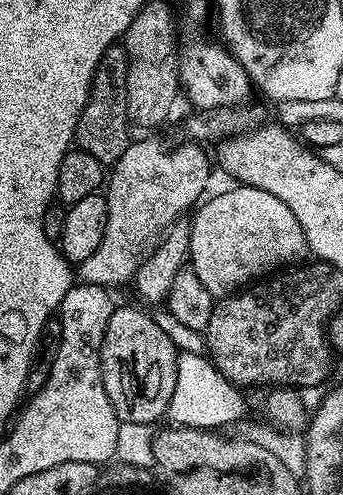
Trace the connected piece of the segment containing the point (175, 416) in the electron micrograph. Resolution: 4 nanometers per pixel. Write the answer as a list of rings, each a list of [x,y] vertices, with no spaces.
[[[179,352],[176,367],[176,391],[168,414],[175,426],[183,429],[222,431],[225,425],[234,425],[246,413],[246,401],[239,388],[221,373],[207,356]]]

